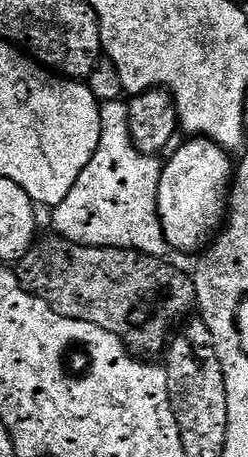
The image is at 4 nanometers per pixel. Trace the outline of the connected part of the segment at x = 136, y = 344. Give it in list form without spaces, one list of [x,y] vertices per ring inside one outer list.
[[[62,237],[40,238],[17,264],[19,284],[30,293],[45,301],[61,317],[77,321],[90,321],[101,329],[113,333],[136,356],[155,355],[168,346],[171,318],[192,306],[193,295],[189,288],[193,279],[182,275],[175,267],[163,263],[162,258],[141,255],[124,247],[86,247]]]

